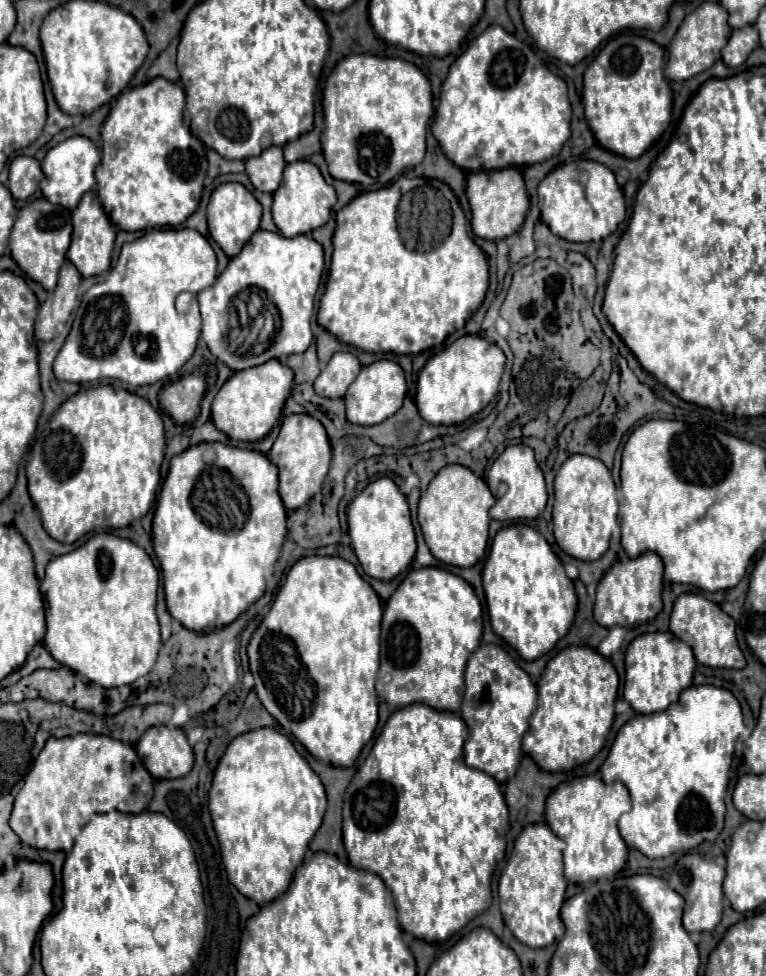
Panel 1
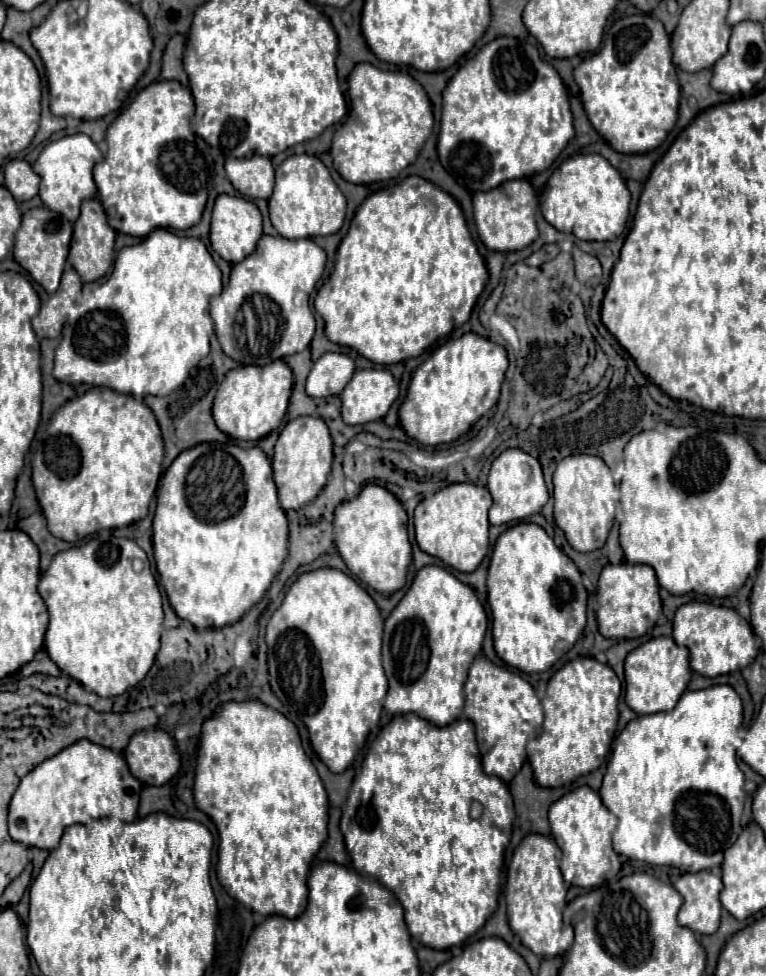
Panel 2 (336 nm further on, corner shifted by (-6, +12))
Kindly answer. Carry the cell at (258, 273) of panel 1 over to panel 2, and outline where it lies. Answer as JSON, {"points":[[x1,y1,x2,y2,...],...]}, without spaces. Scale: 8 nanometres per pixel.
{"points":[[262,235,254,253,236,263,230,273,228,287,210,299,210,315,222,351,242,365,266,365,270,361,304,351,314,335,314,315,310,311,310,293,322,277,326,253,312,239,284,239]]}

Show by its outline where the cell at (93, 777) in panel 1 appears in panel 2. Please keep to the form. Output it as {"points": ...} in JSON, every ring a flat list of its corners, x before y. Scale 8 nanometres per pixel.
{"points":[[82,739,82,743,72,743,58,755,44,759,34,771,20,779,10,801,10,837,28,847,52,851,58,847,62,831,78,819,74,817,74,809,82,809,82,823,102,817,134,821,138,815,140,791,142,783,130,775,126,759,120,753]]}

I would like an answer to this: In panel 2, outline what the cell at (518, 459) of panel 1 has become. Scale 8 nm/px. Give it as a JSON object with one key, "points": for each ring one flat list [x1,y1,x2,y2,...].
{"points":[[506,449,502,451,496,461,490,467,490,475,488,475,488,491,494,499,494,505,490,509,490,525,502,525,502,523,512,523,512,521,520,521,528,515,538,513,546,501,548,501,548,487,544,483,544,475,542,475,542,467,540,463,528,455,522,449]]}

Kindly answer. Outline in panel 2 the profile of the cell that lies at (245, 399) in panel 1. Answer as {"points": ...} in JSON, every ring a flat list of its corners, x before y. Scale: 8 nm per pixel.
{"points":[[274,361,266,367,244,365,226,373,214,397,214,421,220,431,234,439,256,441,278,429,286,415,288,399,292,391,292,369,282,361]]}

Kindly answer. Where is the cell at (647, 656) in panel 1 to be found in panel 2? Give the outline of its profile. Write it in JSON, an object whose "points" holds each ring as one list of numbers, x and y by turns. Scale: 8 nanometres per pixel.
{"points":[[654,637,626,657,626,705,638,715,670,711,690,681,690,651,678,647,672,637]]}

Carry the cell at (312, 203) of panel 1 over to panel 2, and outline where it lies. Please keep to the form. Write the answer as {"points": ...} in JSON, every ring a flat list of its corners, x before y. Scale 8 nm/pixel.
{"points":[[292,155,276,169,274,193,268,199,270,221,286,239,336,233,346,217,346,197,336,187,326,165,312,155]]}

